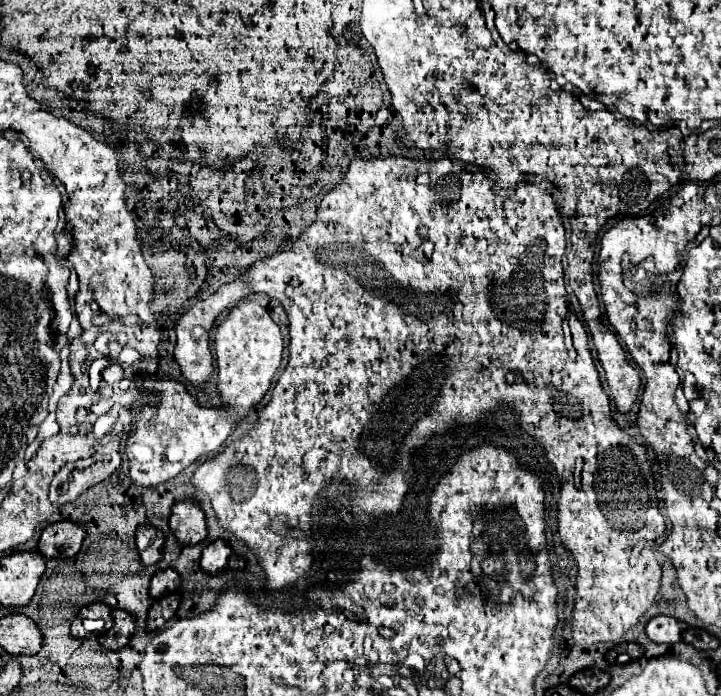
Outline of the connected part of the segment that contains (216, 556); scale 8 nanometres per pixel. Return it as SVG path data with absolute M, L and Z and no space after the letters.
M214 540L202 552L202 570L208 574L220 574L222 570L234 570L236 562L232 558L232 548L224 540Z

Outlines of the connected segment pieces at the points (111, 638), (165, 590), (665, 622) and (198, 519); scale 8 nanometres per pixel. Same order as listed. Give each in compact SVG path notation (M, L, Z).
M114 610L112 612L112 628L102 632L98 636L98 642L110 650L118 650L126 646L136 630L136 618L124 610Z
M166 568L166 570L160 570L154 574L152 582L150 582L150 594L152 598L160 598L164 594L170 594L170 592L176 592L182 584L182 578L176 570L172 568Z
M656 616L648 622L646 634L658 644L674 644L682 640L684 624L672 616Z
M180 500L172 506L170 528L182 544L194 546L206 538L206 520L202 508L192 500Z

